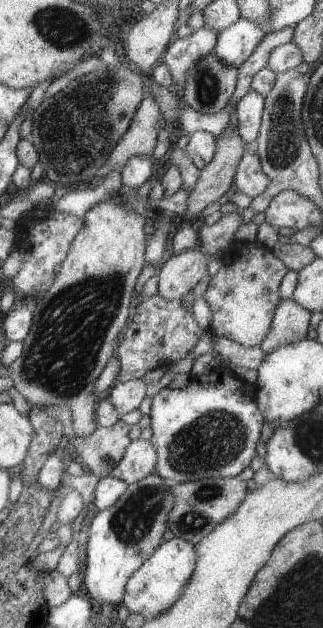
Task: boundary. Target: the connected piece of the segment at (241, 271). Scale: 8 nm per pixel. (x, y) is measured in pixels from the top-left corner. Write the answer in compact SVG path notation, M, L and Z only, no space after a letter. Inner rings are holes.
M234 239L219 255L220 268L208 281L203 296L212 312L209 331L227 338L241 347L260 345L271 329L275 308L279 303L279 284L288 271L272 251L255 241Z

